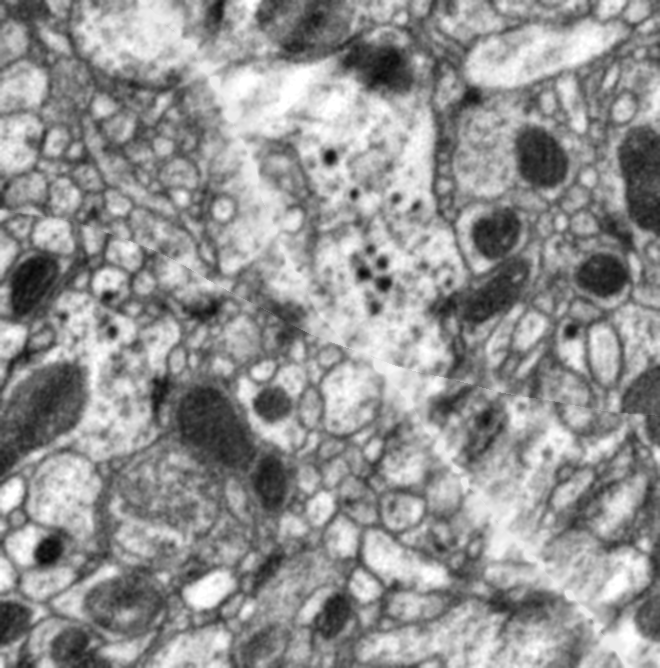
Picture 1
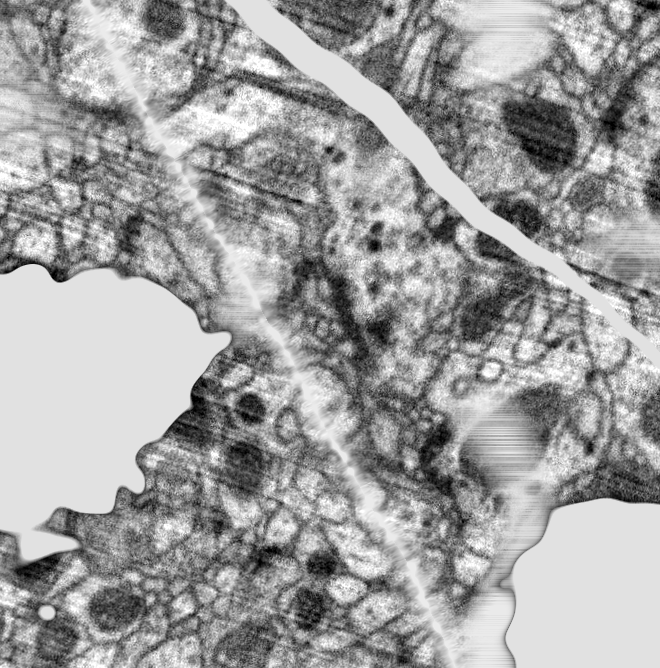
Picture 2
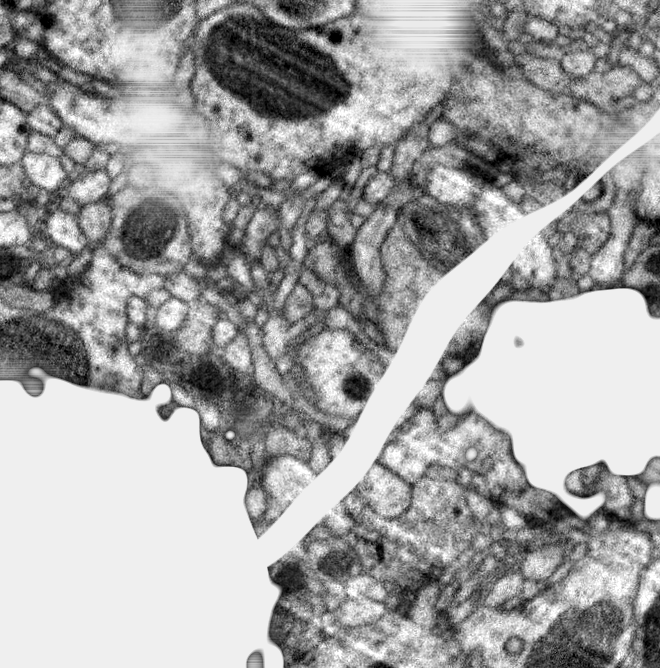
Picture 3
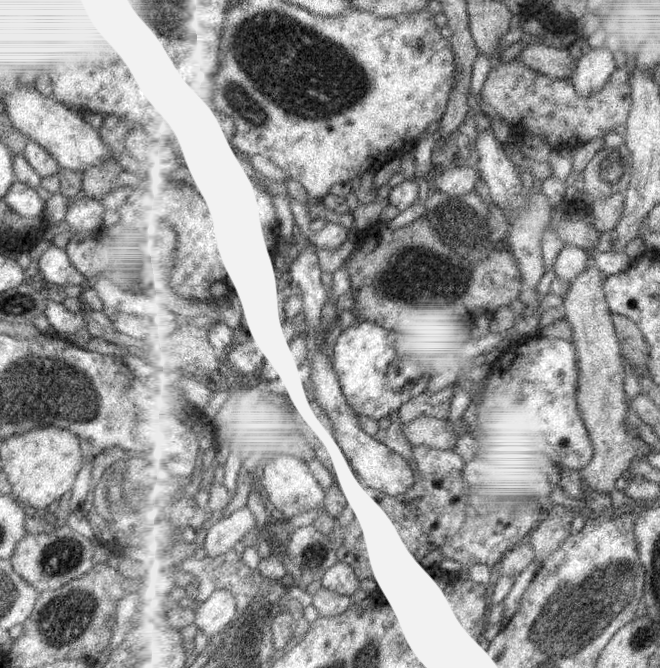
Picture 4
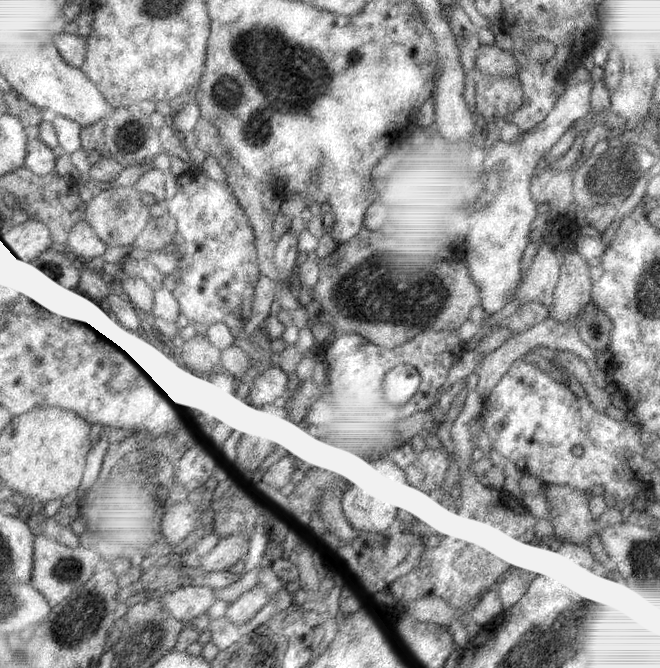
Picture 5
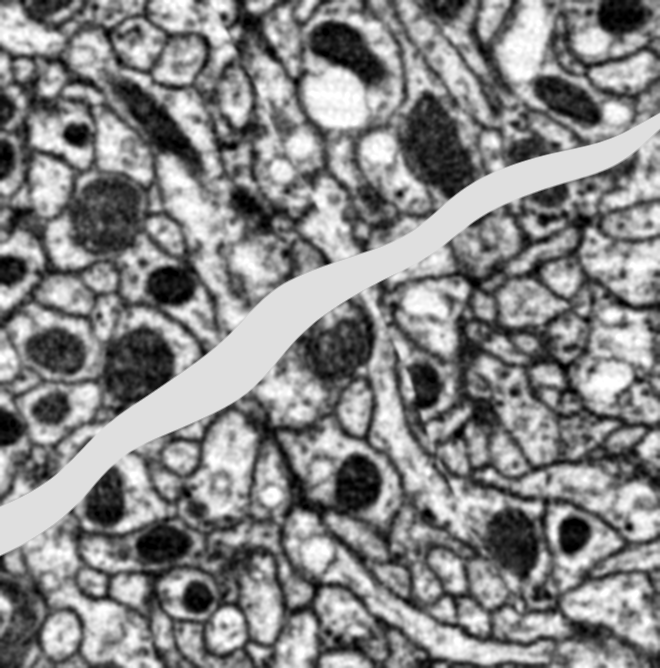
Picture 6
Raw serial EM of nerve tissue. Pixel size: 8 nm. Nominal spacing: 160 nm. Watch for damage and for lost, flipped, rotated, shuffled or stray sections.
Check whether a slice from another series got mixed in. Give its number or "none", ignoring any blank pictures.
6

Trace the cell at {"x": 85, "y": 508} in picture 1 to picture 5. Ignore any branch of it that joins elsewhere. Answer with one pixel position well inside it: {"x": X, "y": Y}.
{"x": 46, "y": 452}

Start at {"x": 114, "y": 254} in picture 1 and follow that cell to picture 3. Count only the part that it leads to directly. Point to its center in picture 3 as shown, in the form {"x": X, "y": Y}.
{"x": 92, "y": 187}

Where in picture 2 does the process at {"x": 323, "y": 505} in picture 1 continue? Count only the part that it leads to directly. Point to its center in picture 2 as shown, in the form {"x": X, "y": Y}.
{"x": 283, "y": 529}

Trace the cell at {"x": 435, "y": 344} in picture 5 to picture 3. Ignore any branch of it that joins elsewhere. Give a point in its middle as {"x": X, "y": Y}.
{"x": 347, "y": 376}

